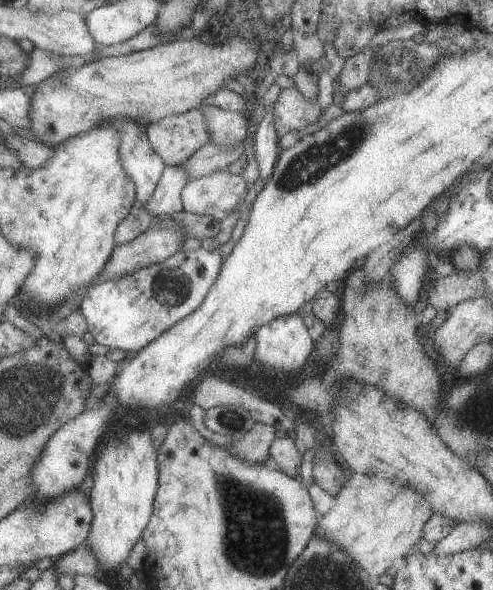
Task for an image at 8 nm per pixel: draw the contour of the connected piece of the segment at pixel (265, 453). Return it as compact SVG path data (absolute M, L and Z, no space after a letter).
M264 423L254 426L241 439L226 446L226 450L251 463L263 463L269 456L269 446L274 440L275 428Z

